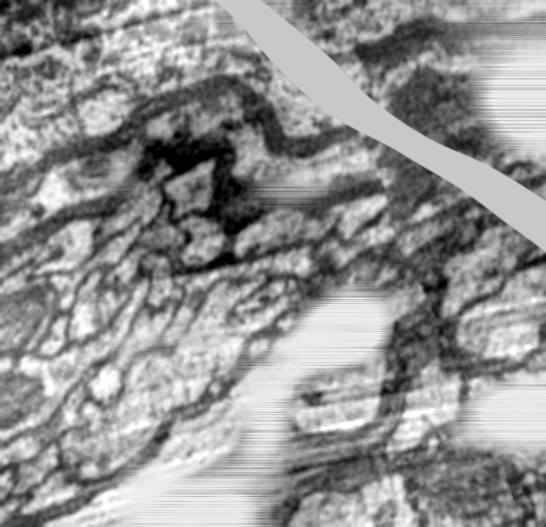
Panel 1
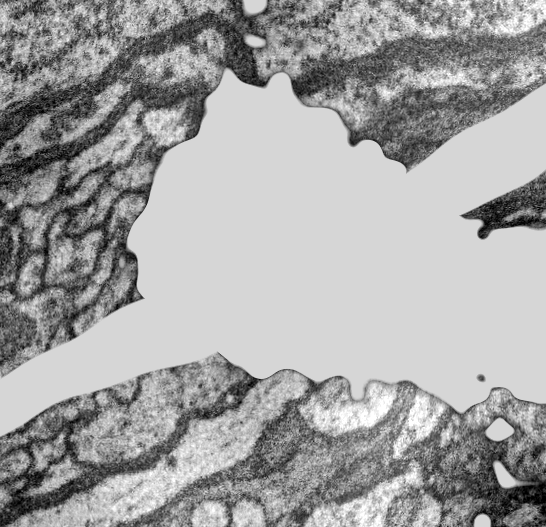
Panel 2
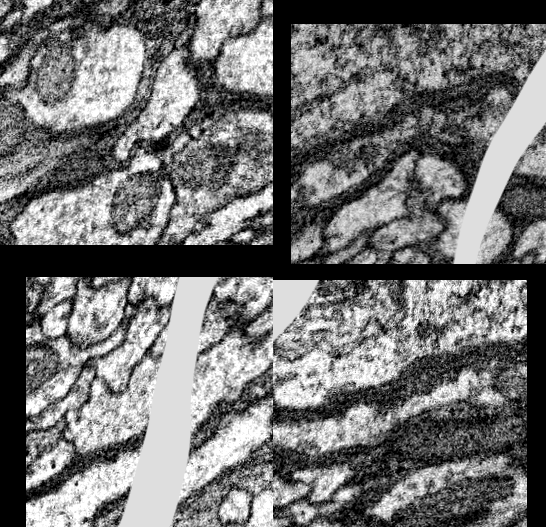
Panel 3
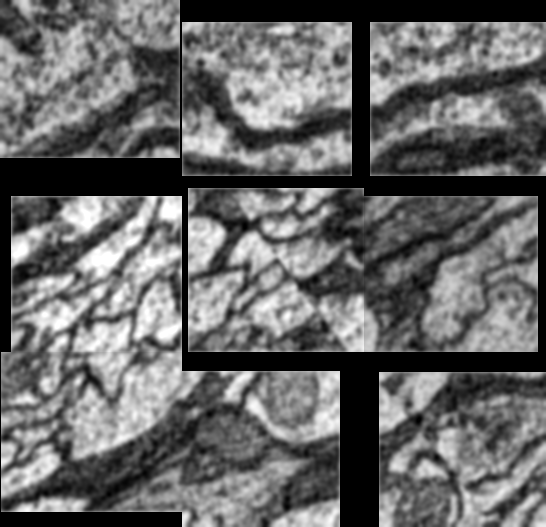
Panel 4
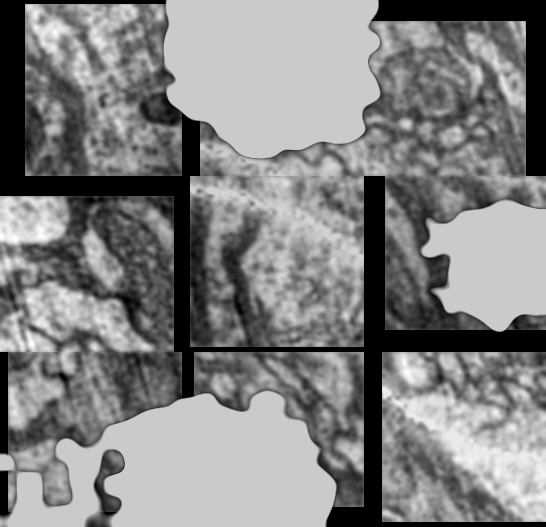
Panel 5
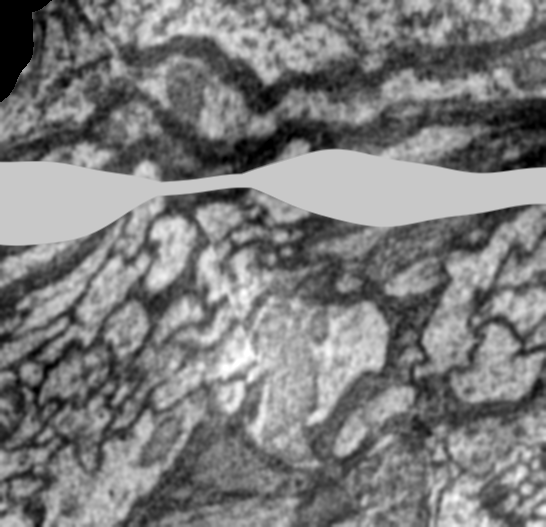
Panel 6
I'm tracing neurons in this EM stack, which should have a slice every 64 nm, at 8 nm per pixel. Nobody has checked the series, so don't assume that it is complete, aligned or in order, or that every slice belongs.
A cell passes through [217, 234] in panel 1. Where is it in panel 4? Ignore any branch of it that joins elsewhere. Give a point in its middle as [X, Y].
[203, 237]

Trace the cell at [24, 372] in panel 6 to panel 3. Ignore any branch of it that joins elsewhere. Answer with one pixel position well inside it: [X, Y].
[55, 325]

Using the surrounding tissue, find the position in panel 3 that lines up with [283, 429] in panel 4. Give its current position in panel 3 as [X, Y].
[40, 116]

